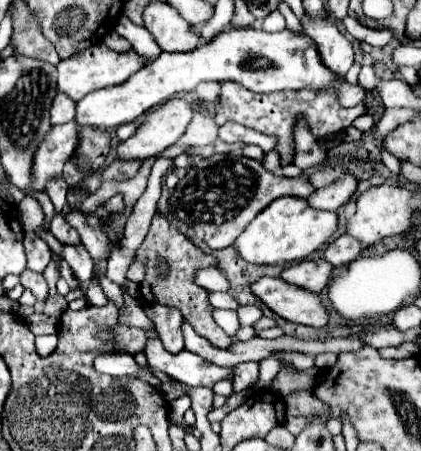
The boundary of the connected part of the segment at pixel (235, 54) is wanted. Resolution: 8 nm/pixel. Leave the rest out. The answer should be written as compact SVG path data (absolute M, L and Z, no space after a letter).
M228 29L228 31L220 33L214 41L198 45L196 51L188 51L188 53L160 53L160 57L156 61L152 61L150 65L146 65L144 69L134 73L122 85L104 87L100 91L92 91L92 95L86 95L84 99L80 99L76 103L76 119L74 121L78 125L82 125L82 127L112 129L112 127L118 127L118 125L134 121L144 111L168 101L176 93L194 91L196 85L202 83L202 81L238 81L240 85L244 85L246 89L250 89L254 93L296 91L296 89L312 89L312 91L334 89L334 93L338 95L338 103L342 107L354 107L358 103L364 103L366 93L368 93L368 89L364 89L360 83L352 85L344 77L336 75L334 71L328 71L328 67L324 67L324 63L320 63L320 53L316 51L316 43L312 43L312 39L308 39L308 35L294 33L290 29L284 29L284 31L278 31L278 33L268 33L268 31L262 31L262 29Z

